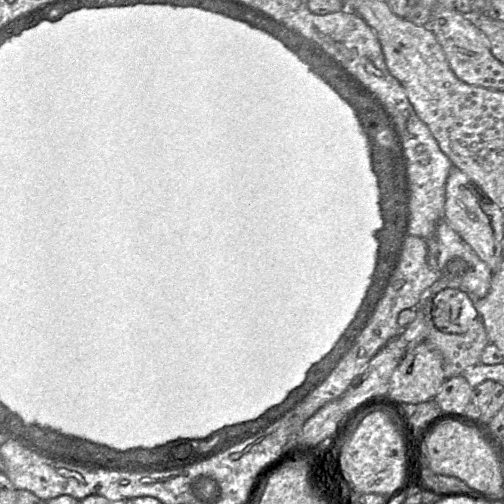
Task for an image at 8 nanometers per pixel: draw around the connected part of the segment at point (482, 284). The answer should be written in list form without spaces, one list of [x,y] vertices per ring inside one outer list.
[[[447,220],[439,222],[436,231],[438,242],[437,262],[440,279],[454,281],[479,298],[487,296],[493,272]]]

